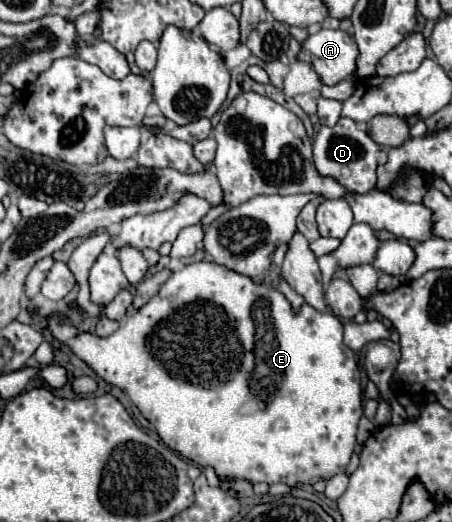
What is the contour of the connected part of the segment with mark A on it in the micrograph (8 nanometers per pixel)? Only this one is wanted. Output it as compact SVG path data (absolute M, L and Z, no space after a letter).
M321 28L319 32L307 36L307 40L301 44L297 60L309 62L313 66L313 70L317 72L319 80L325 86L335 86L335 84L339 84L341 80L345 80L347 76L351 76L355 72L355 60L357 60L357 56L359 56L357 42L355 42L355 38L349 32Z

